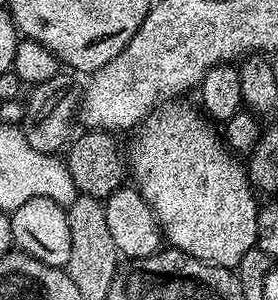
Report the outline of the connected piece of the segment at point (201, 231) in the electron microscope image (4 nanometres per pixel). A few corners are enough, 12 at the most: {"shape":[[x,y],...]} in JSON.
{"shape":[[187,102],[125,148],[166,243],[215,268],[255,247],[246,167]]}

